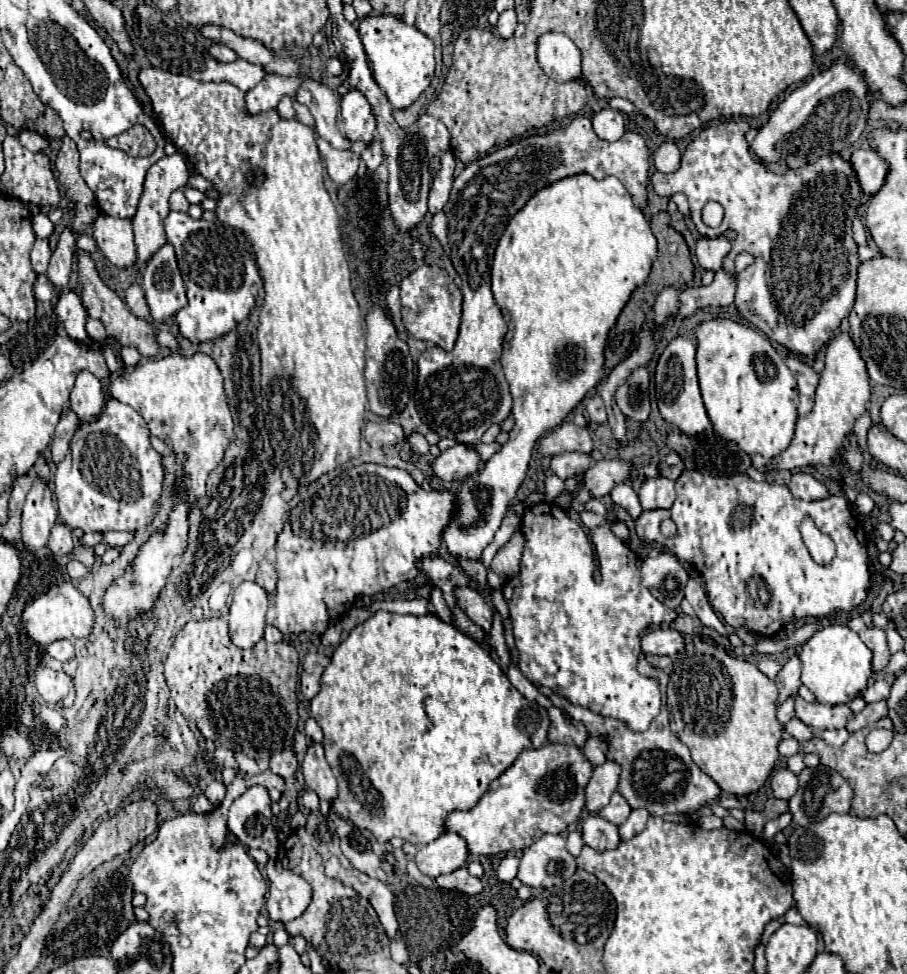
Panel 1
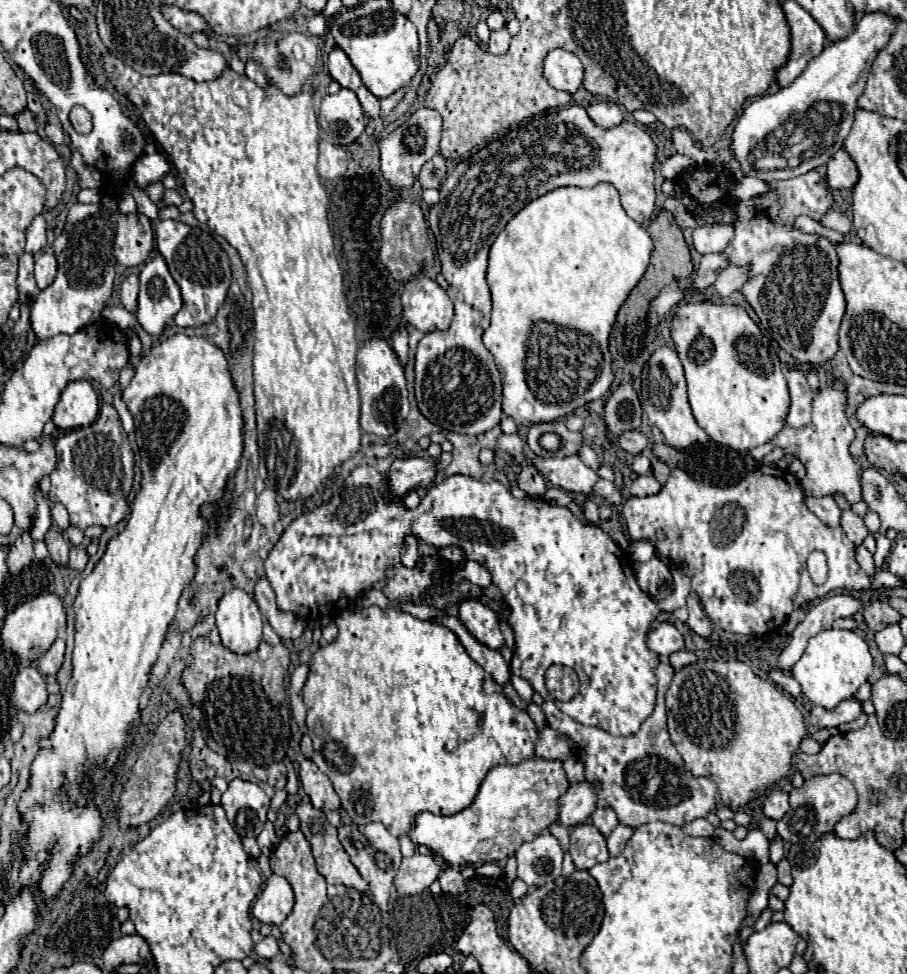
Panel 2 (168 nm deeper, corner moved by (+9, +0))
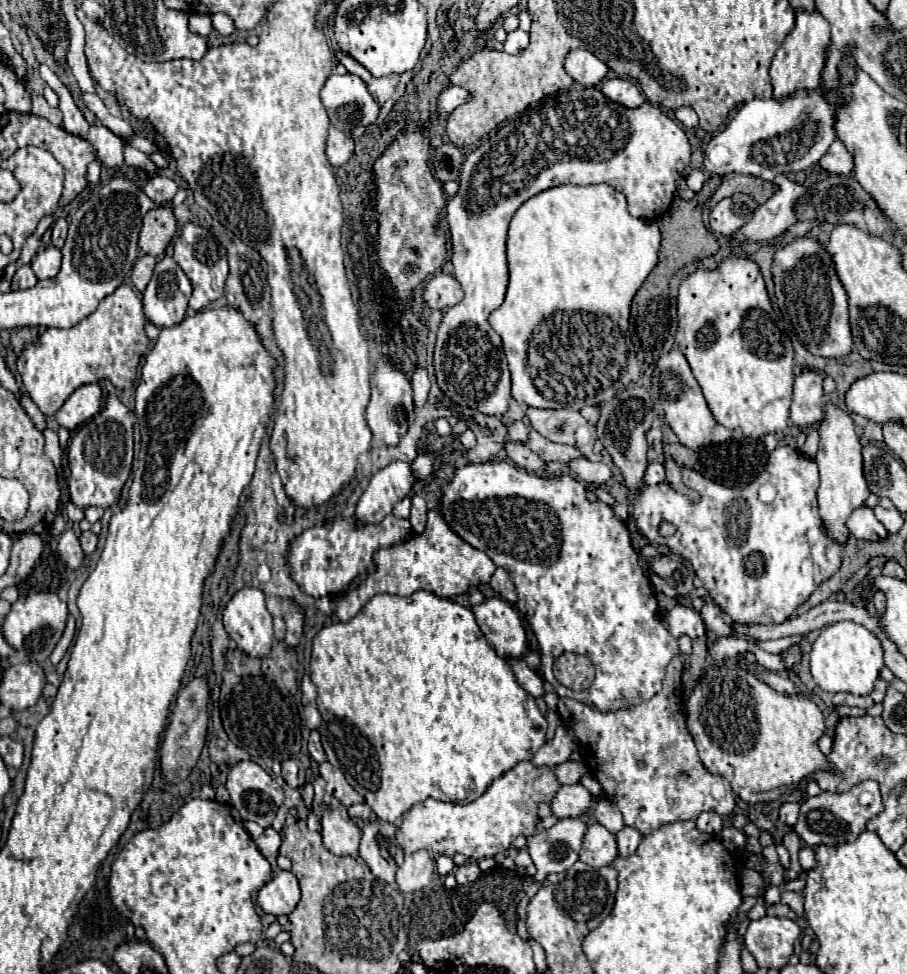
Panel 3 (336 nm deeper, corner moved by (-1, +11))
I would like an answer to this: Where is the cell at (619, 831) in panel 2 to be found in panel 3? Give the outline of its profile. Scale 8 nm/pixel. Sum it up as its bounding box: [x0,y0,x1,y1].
[616,827,642,857]

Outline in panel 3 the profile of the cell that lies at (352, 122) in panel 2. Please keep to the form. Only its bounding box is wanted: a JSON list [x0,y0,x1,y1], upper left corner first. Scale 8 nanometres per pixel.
[320,73,380,133]

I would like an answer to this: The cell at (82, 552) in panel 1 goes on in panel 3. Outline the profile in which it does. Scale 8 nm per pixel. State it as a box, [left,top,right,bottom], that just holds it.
[80,531,98,555]

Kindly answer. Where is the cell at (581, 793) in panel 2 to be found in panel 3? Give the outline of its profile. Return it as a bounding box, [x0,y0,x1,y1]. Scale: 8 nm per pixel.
[550,783,592,819]

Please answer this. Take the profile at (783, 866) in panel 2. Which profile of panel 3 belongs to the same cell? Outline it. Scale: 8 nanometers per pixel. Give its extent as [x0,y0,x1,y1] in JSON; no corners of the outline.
[798,847,816,871]

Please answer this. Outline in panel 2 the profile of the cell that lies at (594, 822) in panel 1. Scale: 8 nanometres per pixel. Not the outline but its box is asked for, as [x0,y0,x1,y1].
[570,824,608,870]

